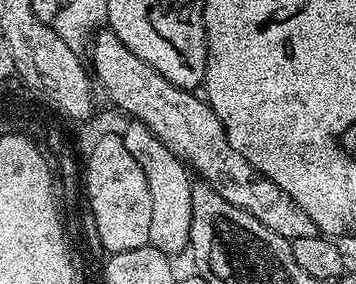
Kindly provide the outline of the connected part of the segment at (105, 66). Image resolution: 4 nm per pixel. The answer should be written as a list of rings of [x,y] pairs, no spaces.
[[[100,28],[91,37],[90,49],[89,69],[98,88],[100,85],[116,107],[128,113],[128,118],[149,127],[149,131],[153,131],[173,155],[190,167],[198,180],[213,187],[221,199],[233,203],[233,207],[241,207],[241,211],[253,215],[253,219],[265,223],[269,231],[281,235],[286,241],[320,236],[313,219],[309,219],[309,215],[305,215],[305,211],[301,211],[301,207],[297,207],[297,203],[293,203],[273,179],[257,171],[253,163],[233,147],[221,119],[217,119],[213,107],[198,92],[169,83],[169,79],[149,67],[145,59],[137,59],[137,55],[133,55],[133,51],[129,51],[110,28]]]

